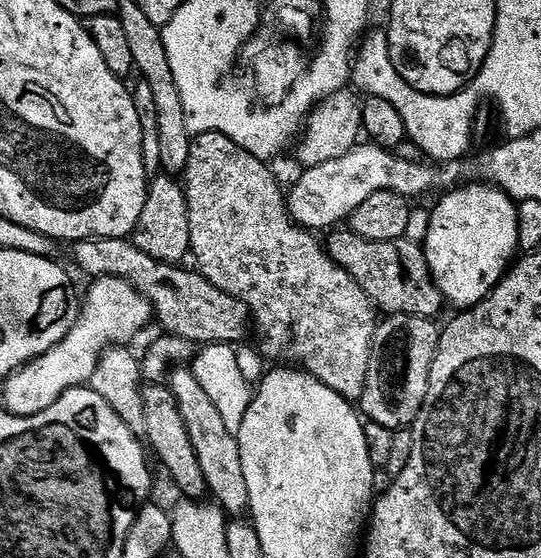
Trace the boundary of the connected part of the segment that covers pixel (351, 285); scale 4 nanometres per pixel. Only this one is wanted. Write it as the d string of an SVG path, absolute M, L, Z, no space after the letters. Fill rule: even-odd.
M223 133L196 136L190 153L191 169L183 175L183 186L191 225L189 250L192 258L197 258L196 270L211 285L249 308L263 358L270 359L273 365L292 365L306 371L343 398L360 400L379 322L377 307L348 271L330 258L322 240L298 225L294 216L293 219L289 216L285 195L268 162L257 160Z

